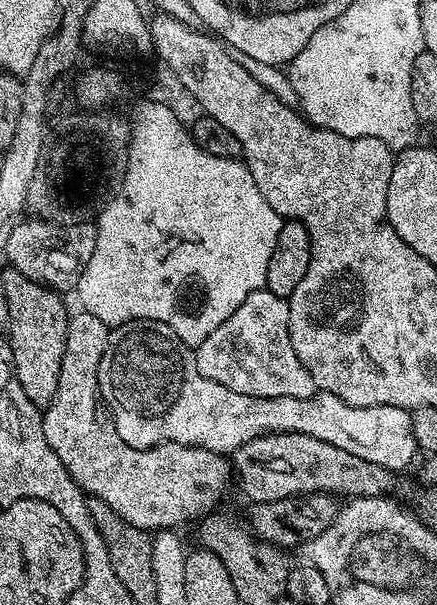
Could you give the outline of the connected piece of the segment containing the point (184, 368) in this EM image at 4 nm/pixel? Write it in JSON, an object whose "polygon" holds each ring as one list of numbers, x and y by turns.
{"polygon":[[133,318,110,330,104,356,100,356,98,392,120,440,137,450,149,450,162,442,175,442,229,455,265,434,307,434,316,436,316,440,324,440,324,444,336,444,336,448,344,448,344,452,352,452,352,456,380,464,380,468,391,472,404,469,418,450,408,410,395,406,349,406,344,400,321,392,311,398,249,398,240,392,232,392,232,388,204,377,200,368,196,368,194,350,186,346,168,324,156,320]]}

